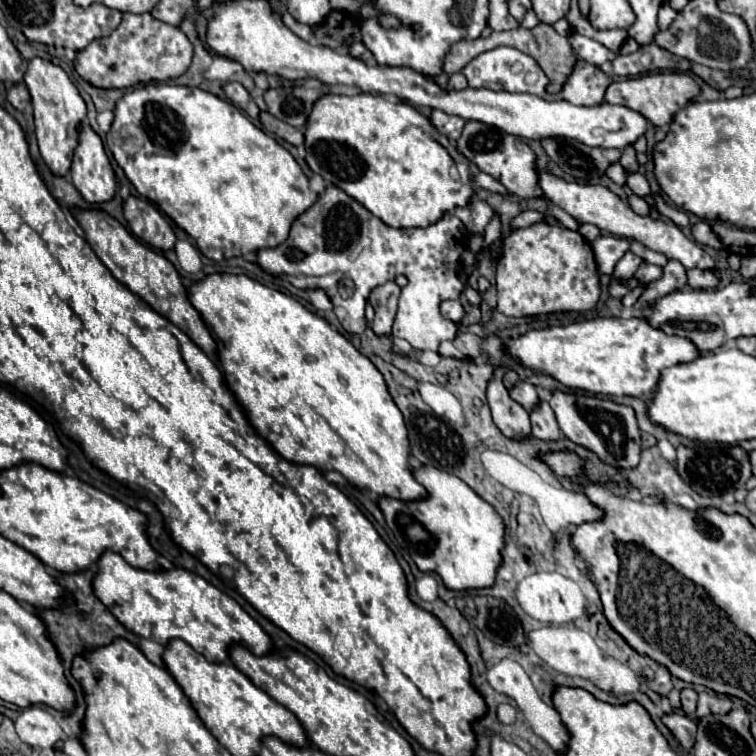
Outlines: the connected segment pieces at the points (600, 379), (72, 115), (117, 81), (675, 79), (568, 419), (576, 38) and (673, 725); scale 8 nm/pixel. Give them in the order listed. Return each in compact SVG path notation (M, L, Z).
M645 317L631 319L591 319L567 327L549 327L529 331L507 341L507 351L517 355L521 363L533 371L547 373L561 381L565 387L583 389L603 395L633 395L647 397L657 391L661 371L679 363L689 363L699 357L693 341L667 335L651 327Z
M33 57L27 63L27 71L23 77L31 101L33 101L33 117L35 117L35 133L43 161L55 175L67 175L73 159L73 151L77 147L77 125L85 121L85 101L81 99L77 87L71 83L69 75L47 59Z
M125 13L121 25L117 27L117 31L113 31L113 35L95 39L85 51L77 53L75 69L93 87L125 89L137 83L175 79L189 69L191 57L193 45L179 27L161 23L153 19L151 13Z
M653 73L653 75L641 75L635 79L625 81L613 81L607 87L605 101L609 103L623 103L641 115L645 115L653 125L667 125L671 123L673 115L685 107L695 95L699 95L699 85L693 81L687 73Z
M551 393L551 407L555 411L557 423L561 431L577 445L583 445L599 455L601 461L609 465L617 465L621 469L631 469L640 461L641 434L634 410L619 405L611 399L597 399L587 393Z
M573 33L573 35L569 37L569 43L571 43L575 55L577 55L579 59L591 63L591 65L601 67L605 61L613 61L613 59L615 59L615 53L609 51L605 45L601 45L601 43L595 41L595 39L583 37L583 35L579 35L579 33Z
M667 713L667 715L663 715L661 721L679 739L683 749L689 751L693 747L693 739L695 739L695 731L697 731L697 721L693 717L687 717L681 713Z

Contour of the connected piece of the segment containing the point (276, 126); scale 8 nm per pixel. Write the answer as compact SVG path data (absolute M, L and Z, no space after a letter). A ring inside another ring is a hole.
M261 111L261 123L263 123L265 131L273 133L273 135L279 137L279 139L285 139L285 141L291 143L291 145L303 143L303 131L299 131L297 127L293 127L293 125L289 125L289 123L285 123L285 121L273 117L273 115L269 115L267 111Z

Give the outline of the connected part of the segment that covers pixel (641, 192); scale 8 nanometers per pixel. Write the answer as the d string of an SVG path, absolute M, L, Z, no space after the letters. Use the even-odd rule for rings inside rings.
M625 171L625 177L627 177L627 185L631 187L631 191L633 191L635 195L645 197L645 195L651 193L647 179L645 179L639 171L635 171L635 173L627 173L627 171Z

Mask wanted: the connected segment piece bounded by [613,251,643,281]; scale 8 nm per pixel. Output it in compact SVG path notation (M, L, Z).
M627 251L627 253L623 255L623 259L619 259L619 263L615 265L613 277L619 279L619 281L629 281L629 279L635 275L635 271L637 271L637 267L639 267L641 263L643 263L643 261L637 259L637 255L633 255L631 251Z

